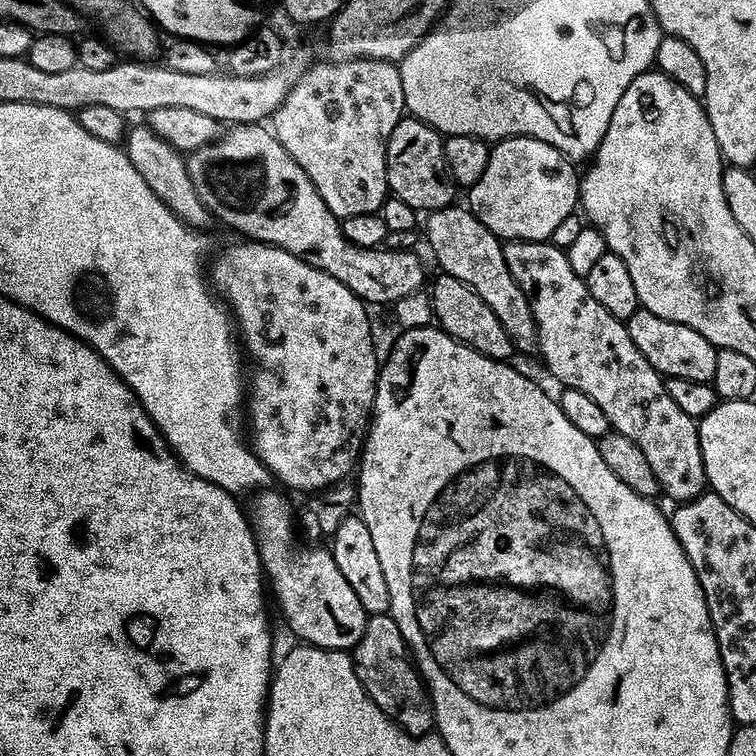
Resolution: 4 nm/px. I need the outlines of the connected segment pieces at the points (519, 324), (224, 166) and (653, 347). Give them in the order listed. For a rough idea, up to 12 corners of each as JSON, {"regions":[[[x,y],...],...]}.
{"regions":[[[467,207],[427,213],[447,275],[488,303],[517,345],[537,339],[504,244]],[[263,123],[187,153],[215,219],[359,300],[425,287],[415,251],[358,248]],[[637,310],[634,346],[661,377],[705,382],[718,349],[698,330]]]}

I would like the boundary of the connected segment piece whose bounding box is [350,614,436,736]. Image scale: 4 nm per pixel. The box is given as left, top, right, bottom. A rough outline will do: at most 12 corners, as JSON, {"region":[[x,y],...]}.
{"region":[[391,614],[350,652],[366,694],[411,736],[432,698]]}

